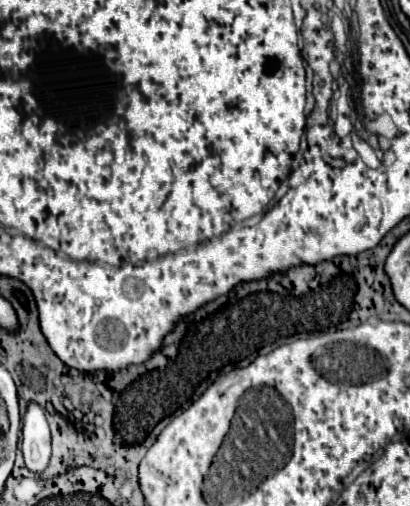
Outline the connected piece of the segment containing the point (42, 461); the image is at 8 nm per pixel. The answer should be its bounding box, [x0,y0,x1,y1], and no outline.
[22,402,50,472]

